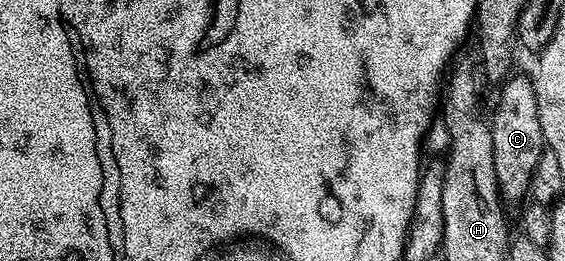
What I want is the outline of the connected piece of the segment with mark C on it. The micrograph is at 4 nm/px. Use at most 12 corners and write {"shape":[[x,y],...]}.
{"shape":[[509,76],[490,116],[505,202],[546,151],[533,78]]}

